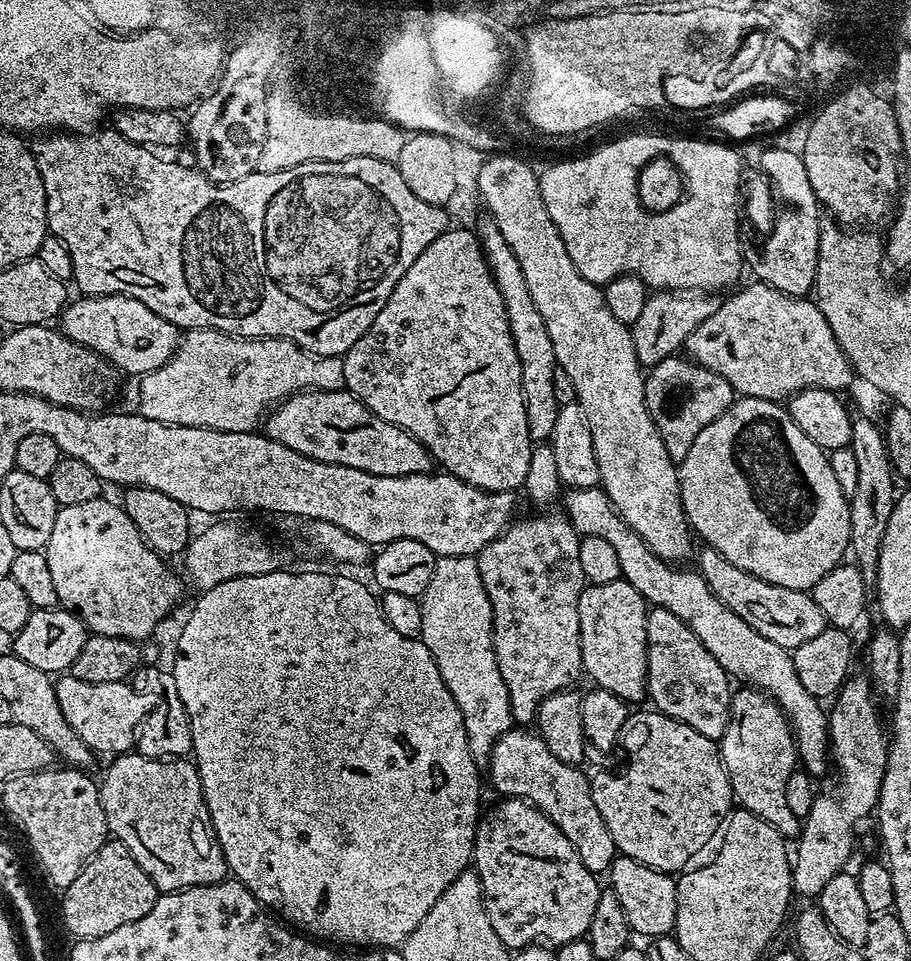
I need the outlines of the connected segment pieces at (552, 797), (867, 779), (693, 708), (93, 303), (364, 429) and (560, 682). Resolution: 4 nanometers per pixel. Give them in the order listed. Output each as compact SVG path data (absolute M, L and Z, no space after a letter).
M513 726L496 739L492 747L492 758L486 765L486 772L492 775L492 784L504 798L519 798L533 804L574 846L582 866L597 874L607 873L618 853L598 806L594 806L592 785L589 777L584 777L583 767L567 764L558 758L546 746L543 736L535 731Z
M849 678L845 680L844 685L840 687L839 692L836 693L834 697L834 703L832 712L830 708L830 715L828 716L828 739L830 741L830 756L834 761L834 768L840 771L840 777L836 780L836 785L833 786L829 792L821 791L817 795L816 801L812 804L812 808L808 811L808 815L803 817L802 827L798 839L794 844L794 863L792 864L792 890L797 897L799 896L812 896L812 898L818 898L822 894L822 890L826 886L826 882L830 882L830 878L834 878L838 873L845 871L848 859L852 856L852 839L856 836L856 823L859 820L864 820L873 815L874 809L876 807L876 801L880 798L880 787L882 786L882 778L884 777L884 771L888 765L888 746L890 743L889 737L886 735L886 724L880 721L880 712L876 709L877 701L874 699L874 689L867 679L855 680L855 678Z
M653 607L649 611L648 617L646 618L646 642L648 643L648 690L646 693L647 699L653 700L655 711L664 713L665 716L671 716L673 720L681 720L686 726L690 726L694 730L698 730L698 734L702 734L706 738L711 740L719 741L724 737L730 727L728 719L730 718L730 710L728 707L732 705L732 693L734 691L733 685L730 683L730 677L727 672L724 671L716 659L714 654L710 654L710 650L706 650L706 646L702 646L702 642L698 642L698 638L692 631L685 626L684 622L674 614L670 614L670 610L665 608Z
M84 296L79 299L73 299L60 313L59 331L94 350L116 365L121 373L129 372L133 378L139 378L161 368L176 353L176 346L182 339L181 329L154 314L150 306L129 296Z
M305 390L289 396L267 413L262 432L274 442L282 442L282 446L290 446L290 450L298 450L298 454L306 454L306 458L350 466L375 476L412 476L416 472L427 473L431 469L428 467L433 467L434 464L425 448L409 432L404 432L398 426L375 416L361 400L357 400L347 390Z
M557 510L549 516L528 516L525 520L521 518L513 519L512 523L501 532L494 542L490 542L475 557L478 566L478 574L482 578L482 586L490 598L492 607L492 649L498 662L498 674L502 674L502 682L506 684L508 697L510 698L510 710L513 721L520 726L528 726L536 719L536 713L540 711L540 704L547 696L554 695L555 692L563 692L573 687L579 676L584 672L582 662L582 650L580 649L580 619L578 618L578 598L584 593L586 581L582 574L582 558L580 557L580 533L574 530L572 521L568 519L563 511Z

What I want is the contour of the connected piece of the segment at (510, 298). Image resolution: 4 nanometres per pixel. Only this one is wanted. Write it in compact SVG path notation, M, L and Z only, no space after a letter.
M495 222L487 223L478 228L478 239L480 249L488 262L488 269L502 294L510 326L510 338L514 338L514 350L518 350L518 362L522 370L522 398L526 406L526 426L533 441L548 442L551 441L554 422L558 418L561 405L554 398L554 370L558 366L554 342L550 342L550 330L546 330L546 322L542 314L538 314L534 298L530 298L530 286L526 286L526 278L522 274L518 258L514 258L510 246L506 246L506 238L502 238Z

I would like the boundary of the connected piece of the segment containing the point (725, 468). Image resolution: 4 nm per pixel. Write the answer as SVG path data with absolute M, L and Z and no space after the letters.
M740 398L730 405L698 438L694 438L694 446L690 446L690 454L679 461L678 475L680 478L680 501L684 504L684 513L688 515L688 523L691 531L697 537L704 539L707 547L713 548L726 562L738 566L738 570L754 574L766 582L774 582L774 586L786 586L799 592L811 590L823 576L830 574L836 565L845 559L849 551L848 539L850 538L850 500L846 495L846 488L840 485L836 472L832 469L829 453L825 452L819 444L816 444L802 430L798 430L796 422L790 418L787 407L770 400Z

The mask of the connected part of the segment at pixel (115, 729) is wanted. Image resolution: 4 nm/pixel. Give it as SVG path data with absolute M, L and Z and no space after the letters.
M64 674L55 681L56 693L58 694L58 706L62 706L62 714L66 714L66 722L86 742L86 746L91 748L93 753L112 752L111 754L123 754L137 743L137 731L140 725L149 715L154 707L154 701L148 696L143 696L136 688L131 688L131 683L119 680L118 682L82 682L74 678L71 674Z

